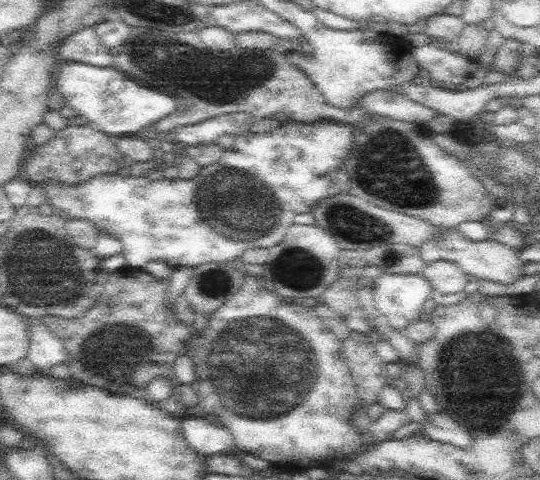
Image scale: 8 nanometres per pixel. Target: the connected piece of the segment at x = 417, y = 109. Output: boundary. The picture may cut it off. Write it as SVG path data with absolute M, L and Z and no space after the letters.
M389 90L368 92L366 96L362 96L356 102L356 106L365 108L371 116L388 116L394 120L417 122L421 125L434 120L439 114L436 109L414 102L412 98L408 98L400 92Z

